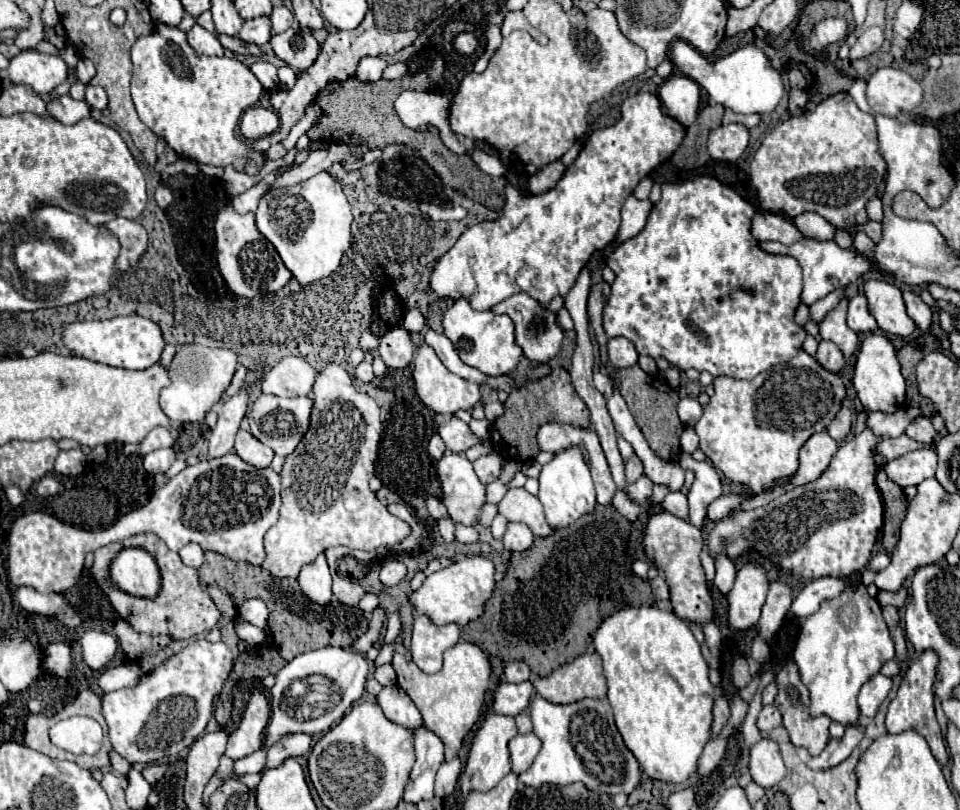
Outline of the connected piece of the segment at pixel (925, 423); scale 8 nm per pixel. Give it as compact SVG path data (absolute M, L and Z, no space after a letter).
M924 416L916 418L908 428L906 428L906 434L912 438L912 440L918 440L918 442L934 442L936 438L936 430L932 428L932 422Z

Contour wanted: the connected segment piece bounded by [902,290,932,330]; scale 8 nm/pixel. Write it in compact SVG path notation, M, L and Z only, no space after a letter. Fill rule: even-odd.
M904 290L902 296L904 296L908 316L914 320L914 324L920 330L926 330L930 326L930 322L932 322L932 310L912 290Z

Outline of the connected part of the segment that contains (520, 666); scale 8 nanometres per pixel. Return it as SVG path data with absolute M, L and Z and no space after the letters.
M512 660L504 668L504 676L508 682L524 682L530 678L530 674L532 674L532 670L524 660Z

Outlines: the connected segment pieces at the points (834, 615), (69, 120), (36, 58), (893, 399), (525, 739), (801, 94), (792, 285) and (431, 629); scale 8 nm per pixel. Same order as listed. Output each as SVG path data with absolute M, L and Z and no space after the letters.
M862 582L858 588L846 584L838 598L824 600L818 612L804 620L794 646L794 662L804 686L810 690L810 714L826 714L844 726L858 722L856 694L860 686L868 682L872 674L878 674L880 666L892 658L894 642L888 634L878 600L868 596Z
M58 96L58 98L50 98L46 102L46 110L50 116L54 116L56 120L64 122L64 124L76 124L80 118L88 118L90 116L90 108L86 102L74 100L70 96Z
M26 48L10 60L8 74L12 82L28 84L36 94L44 96L68 76L68 66L62 58Z
M872 332L868 334L858 350L856 356L856 366L854 366L854 388L858 392L858 398L862 402L862 406L870 412L896 412L898 406L904 402L904 394L906 394L906 382L900 374L900 364L896 358L896 350L892 346L892 342L880 334L880 332Z
M534 732L514 736L508 744L510 756L512 756L512 772L520 774L520 772L528 770L536 758L540 746L542 746L542 742L538 740L538 736Z
M792 90L790 92L790 106L788 108L790 108L792 114L800 114L800 112L804 112L806 102L808 102L808 94L804 90Z
M696 176L694 180L686 180L686 182L664 182L662 184L662 198L660 202L654 204L644 230L622 242L608 258L606 258L606 266L610 266L616 274L616 280L612 284L612 294L604 306L604 332L606 338L616 338L616 336L624 336L628 338L638 354L650 356L654 360L658 358L666 358L672 366L680 368L680 370L688 370L688 368L696 368L696 370L708 370L712 376L732 376L732 378L742 378L742 380L750 380L756 374L770 370L772 366L780 364L780 362L788 362L796 350L802 346L806 332L802 330L802 326L794 324L794 312L800 304L800 290L802 290L802 270L800 264L796 262L796 258L792 256L772 256L764 250L760 250L758 240L752 236L752 218L754 218L756 210L740 196L736 194L732 188L724 186L722 182L718 182L716 178L710 176Z
M416 616L412 630L410 654L412 662L426 674L442 668L442 654L446 648L460 640L460 628L456 624L436 626L426 616Z

